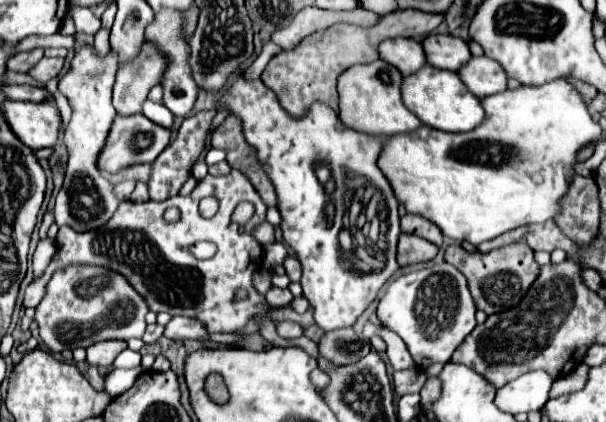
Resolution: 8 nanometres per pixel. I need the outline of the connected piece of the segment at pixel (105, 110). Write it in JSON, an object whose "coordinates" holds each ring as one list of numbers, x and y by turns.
{"coordinates":[[83,44,71,60,71,70,59,82,59,92,63,92,69,98,73,116,69,126,65,128,69,160,65,170,65,182,55,204,55,222,59,226,67,224,77,232,87,232,107,224,119,206,119,200,113,194,113,184,95,166,95,156,99,154,107,138,107,130,111,128,111,122,115,118,115,108,111,106,111,88,115,82,115,72,117,54,113,50,109,50,107,56,99,56,91,44]]}

